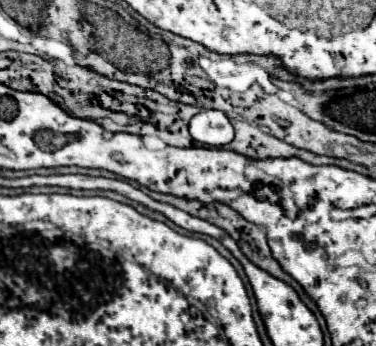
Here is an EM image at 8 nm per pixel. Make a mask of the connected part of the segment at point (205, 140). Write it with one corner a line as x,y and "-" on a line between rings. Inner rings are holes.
202,109
196,117
192,117
188,129
194,141
208,147
224,147
234,139
230,120
218,110

